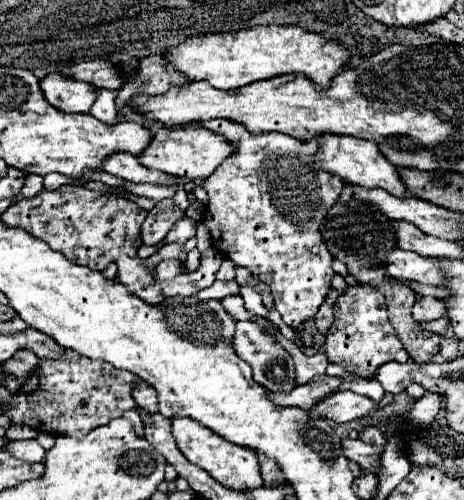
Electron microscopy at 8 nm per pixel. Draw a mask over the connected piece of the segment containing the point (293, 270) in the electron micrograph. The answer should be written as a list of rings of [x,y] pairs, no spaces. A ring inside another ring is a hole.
[[[205,121],[205,123],[191,123],[191,127],[201,125],[207,127],[223,137],[227,137],[233,145],[237,145],[237,151],[223,161],[211,177],[205,181],[205,191],[209,195],[209,205],[205,213],[205,227],[211,231],[213,247],[219,249],[227,259],[237,263],[239,267],[247,267],[255,277],[259,277],[263,283],[271,287],[271,293],[275,297],[275,309],[281,313],[283,321],[289,327],[299,327],[305,319],[313,319],[319,311],[321,303],[331,291],[331,279],[333,279],[333,255],[327,251],[325,241],[321,241],[319,229],[323,225],[323,219],[327,217],[327,211],[337,203],[341,197],[343,187],[347,181],[343,181],[337,175],[331,175],[323,171],[313,155],[319,149],[319,141],[299,141],[295,137],[283,135],[283,133],[261,133],[253,135],[243,125],[237,125],[233,121]]]

